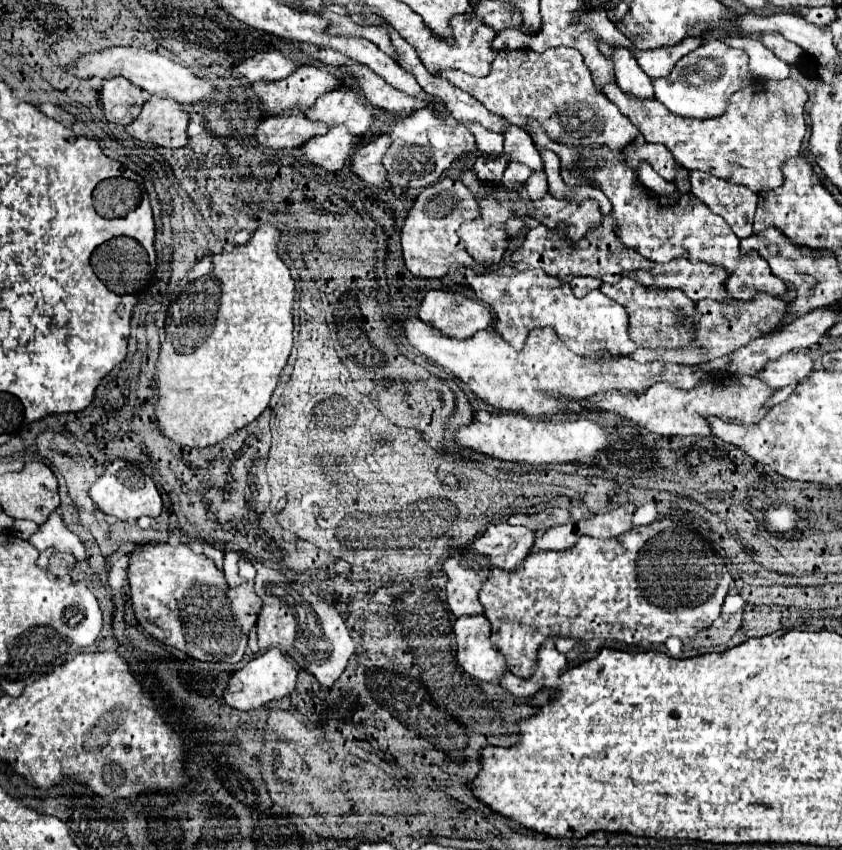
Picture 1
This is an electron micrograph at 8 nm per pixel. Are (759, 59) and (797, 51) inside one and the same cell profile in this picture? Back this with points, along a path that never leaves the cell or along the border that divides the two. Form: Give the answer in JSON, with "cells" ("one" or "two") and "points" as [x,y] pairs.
{"cells":"two","points":[[758,37],[778,59],[781,59],[790,66]]}

